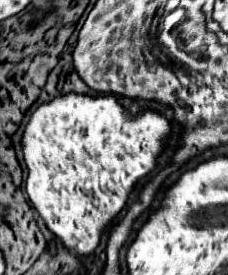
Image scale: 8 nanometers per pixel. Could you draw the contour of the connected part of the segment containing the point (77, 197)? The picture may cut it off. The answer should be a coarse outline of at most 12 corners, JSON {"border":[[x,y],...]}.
{"border":[[58,96],[22,146],[30,204],[88,256],[172,122]]}

